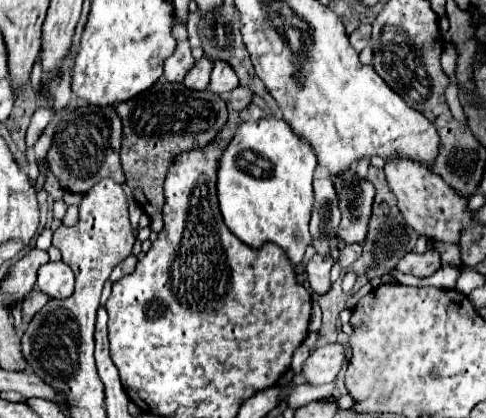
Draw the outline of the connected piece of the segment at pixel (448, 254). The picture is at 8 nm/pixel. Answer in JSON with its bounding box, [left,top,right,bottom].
[434,243,462,267]

